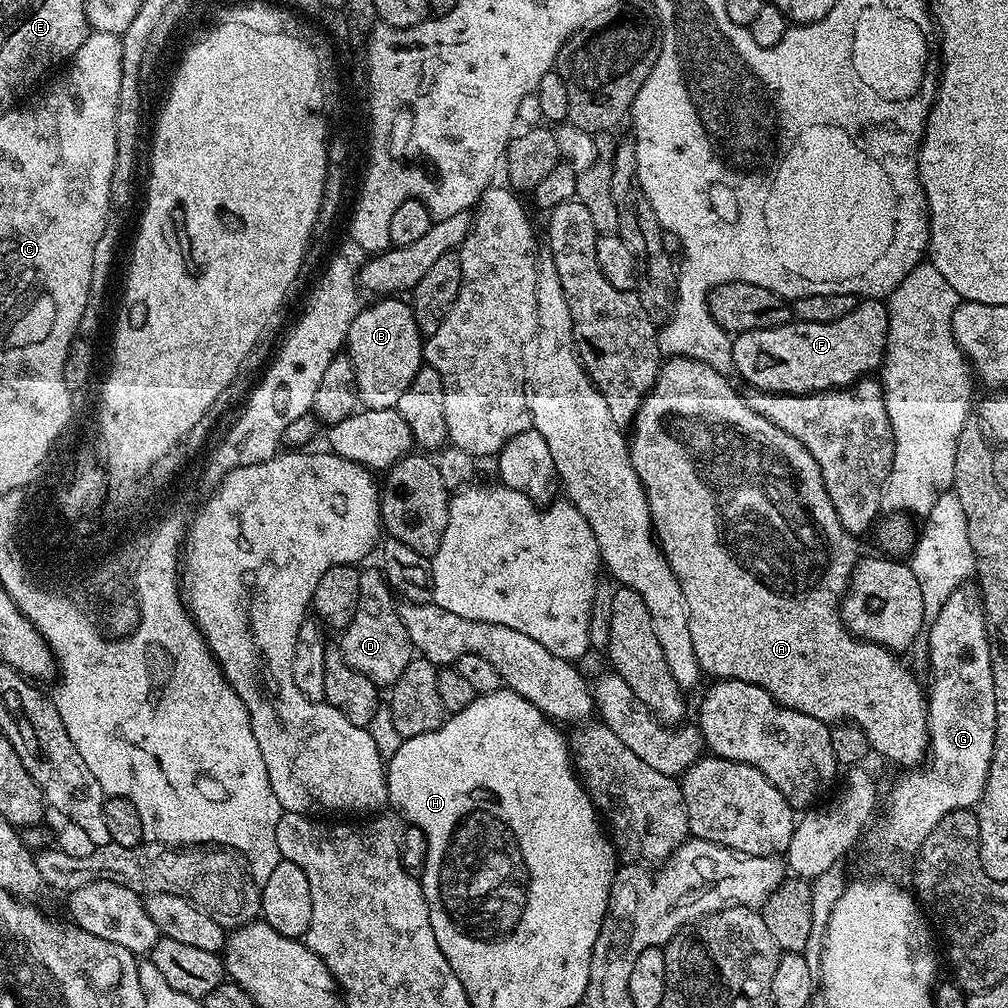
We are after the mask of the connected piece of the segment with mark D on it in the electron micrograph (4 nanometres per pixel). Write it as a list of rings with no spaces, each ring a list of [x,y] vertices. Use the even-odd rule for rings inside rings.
[[[365,567],[358,578],[356,613],[347,628],[343,629],[341,636],[344,637],[338,641],[346,662],[354,666],[358,674],[366,674],[366,678],[370,678],[370,682],[377,686],[395,684],[402,670],[406,670],[406,666],[414,658],[410,634],[406,634],[406,626],[402,626],[402,618],[396,609],[397,603],[397,597],[388,587],[383,571],[379,567]]]

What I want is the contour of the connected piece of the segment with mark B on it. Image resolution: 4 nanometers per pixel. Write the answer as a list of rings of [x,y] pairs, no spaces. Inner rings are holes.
[[[380,298],[372,303],[376,304],[361,307],[354,322],[350,322],[346,354],[354,366],[359,403],[364,408],[394,408],[422,367],[422,333],[407,299]]]

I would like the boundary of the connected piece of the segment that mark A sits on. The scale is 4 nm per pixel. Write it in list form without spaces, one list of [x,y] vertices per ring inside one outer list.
[[[685,356],[665,359],[654,386],[648,391],[648,397],[630,425],[628,445],[632,465],[648,499],[656,542],[674,578],[678,578],[682,594],[686,594],[686,606],[690,606],[690,639],[694,642],[694,654],[698,654],[701,673],[705,677],[712,676],[708,678],[741,680],[762,686],[762,690],[766,690],[766,694],[774,697],[783,708],[810,714],[810,718],[818,718],[823,724],[835,726],[847,722],[866,734],[868,747],[875,755],[877,752],[890,763],[901,764],[901,769],[917,769],[925,763],[928,754],[928,702],[921,681],[920,684],[916,681],[915,674],[900,661],[903,659],[897,653],[853,636],[840,619],[840,602],[848,591],[848,583],[852,580],[852,571],[858,559],[857,537],[851,536],[840,525],[838,510],[834,510],[834,502],[830,502],[830,494],[826,494],[822,474],[814,458],[810,458],[810,450],[806,450],[798,438],[790,438],[786,430],[778,430],[774,422],[755,412],[747,399],[736,393],[735,386],[728,379],[725,373],[714,370],[714,366],[706,366],[706,362]]]

